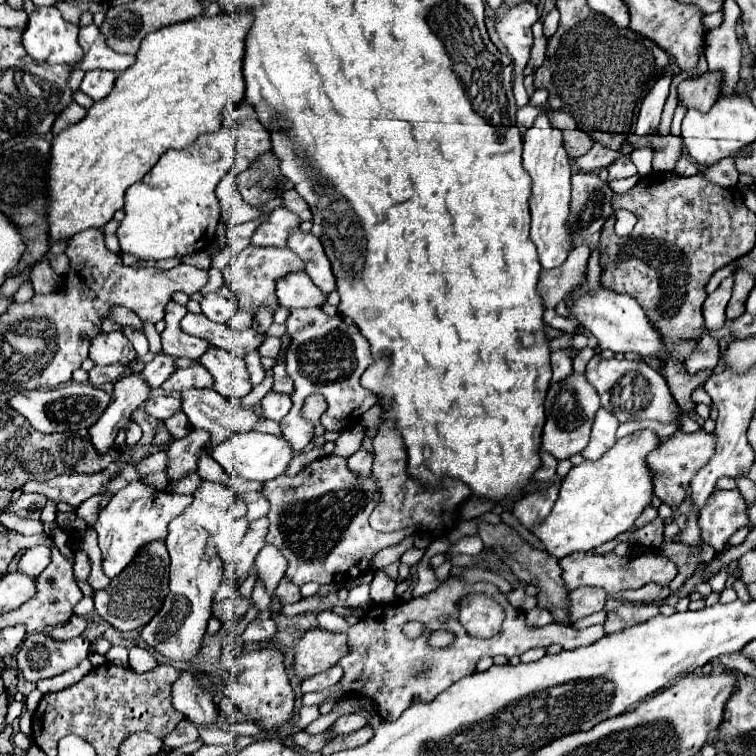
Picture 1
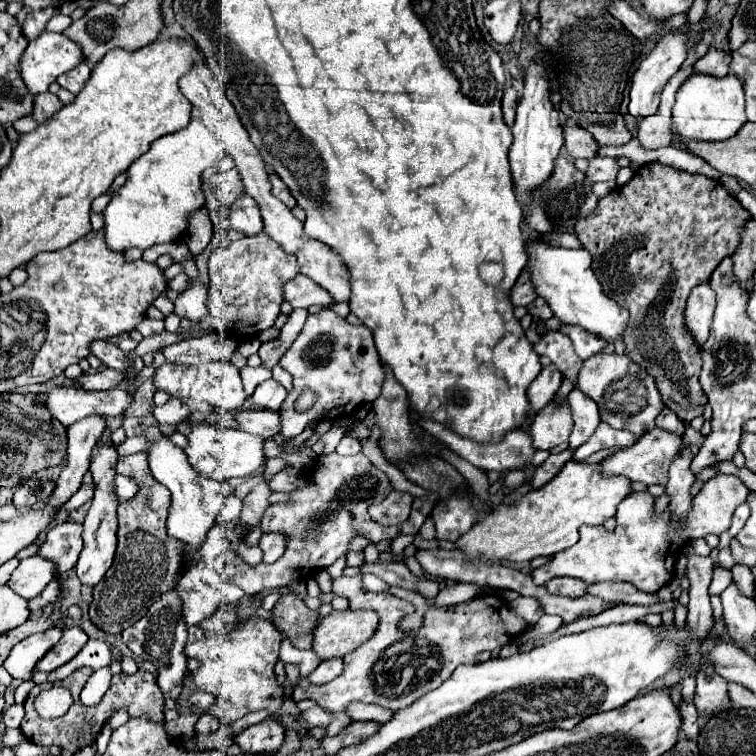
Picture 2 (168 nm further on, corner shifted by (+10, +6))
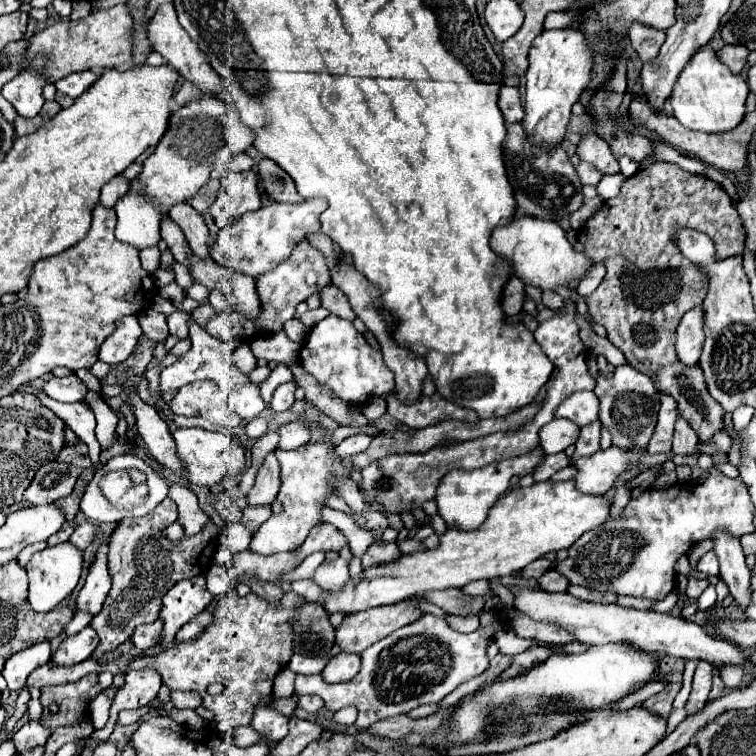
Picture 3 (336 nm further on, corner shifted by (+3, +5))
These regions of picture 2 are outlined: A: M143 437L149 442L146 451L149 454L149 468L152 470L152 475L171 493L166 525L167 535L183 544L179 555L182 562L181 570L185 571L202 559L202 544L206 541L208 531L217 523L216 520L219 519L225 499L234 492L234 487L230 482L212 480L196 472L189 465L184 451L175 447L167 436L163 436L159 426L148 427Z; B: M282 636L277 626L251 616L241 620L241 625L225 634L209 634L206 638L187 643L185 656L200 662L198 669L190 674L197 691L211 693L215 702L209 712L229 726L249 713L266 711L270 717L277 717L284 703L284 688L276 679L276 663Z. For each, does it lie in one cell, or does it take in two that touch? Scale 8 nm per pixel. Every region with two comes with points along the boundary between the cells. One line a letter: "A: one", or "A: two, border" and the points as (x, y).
A: one
B: one

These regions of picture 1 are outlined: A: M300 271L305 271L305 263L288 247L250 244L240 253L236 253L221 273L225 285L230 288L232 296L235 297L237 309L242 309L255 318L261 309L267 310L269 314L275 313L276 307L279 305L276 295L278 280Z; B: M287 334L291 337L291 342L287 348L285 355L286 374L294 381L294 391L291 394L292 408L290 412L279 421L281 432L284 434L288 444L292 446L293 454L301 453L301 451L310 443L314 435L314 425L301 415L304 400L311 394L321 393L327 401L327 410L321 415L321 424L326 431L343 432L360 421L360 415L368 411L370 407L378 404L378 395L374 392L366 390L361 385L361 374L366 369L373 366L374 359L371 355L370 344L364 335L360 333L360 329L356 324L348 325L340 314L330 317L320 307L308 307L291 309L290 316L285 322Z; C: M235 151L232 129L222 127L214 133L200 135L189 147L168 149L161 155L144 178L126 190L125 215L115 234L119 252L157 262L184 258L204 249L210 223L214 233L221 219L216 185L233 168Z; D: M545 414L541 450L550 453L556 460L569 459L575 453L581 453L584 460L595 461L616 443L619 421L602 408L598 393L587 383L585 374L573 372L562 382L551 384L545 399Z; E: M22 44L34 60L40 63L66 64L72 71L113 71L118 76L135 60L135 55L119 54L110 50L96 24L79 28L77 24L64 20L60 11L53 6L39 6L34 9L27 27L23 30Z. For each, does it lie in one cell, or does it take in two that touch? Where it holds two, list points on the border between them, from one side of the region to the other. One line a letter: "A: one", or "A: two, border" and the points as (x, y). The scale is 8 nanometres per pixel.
A: one
B: one
C: one
D: two, border (600, 405), (593, 416), (588, 442), (581, 452)
E: two, border (80, 28), (76, 39), (82, 54), (68, 65)

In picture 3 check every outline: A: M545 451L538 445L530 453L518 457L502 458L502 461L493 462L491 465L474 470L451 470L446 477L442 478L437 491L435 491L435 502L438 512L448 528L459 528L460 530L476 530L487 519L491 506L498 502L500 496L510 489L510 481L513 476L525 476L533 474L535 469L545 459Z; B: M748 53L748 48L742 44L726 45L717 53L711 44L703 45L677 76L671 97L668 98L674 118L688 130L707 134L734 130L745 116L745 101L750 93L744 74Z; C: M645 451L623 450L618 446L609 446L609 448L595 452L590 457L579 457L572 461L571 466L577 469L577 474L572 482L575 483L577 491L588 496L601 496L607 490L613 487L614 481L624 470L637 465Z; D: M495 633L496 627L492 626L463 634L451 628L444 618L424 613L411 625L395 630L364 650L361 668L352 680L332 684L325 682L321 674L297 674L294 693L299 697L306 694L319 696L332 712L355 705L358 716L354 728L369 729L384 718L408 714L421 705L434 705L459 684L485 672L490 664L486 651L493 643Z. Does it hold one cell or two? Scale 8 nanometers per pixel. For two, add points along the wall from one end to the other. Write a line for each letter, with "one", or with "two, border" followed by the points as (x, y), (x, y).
A: one
B: two, border (717, 53), (717, 57), (734, 74), (743, 74)
C: one
D: one

